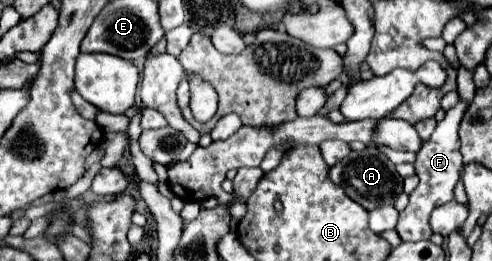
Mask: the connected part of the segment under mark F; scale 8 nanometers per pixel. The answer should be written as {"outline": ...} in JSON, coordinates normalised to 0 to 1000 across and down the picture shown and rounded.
{"outline":[[[931,387],[919,418],[907,425],[907,448],[890,471],[878,525],[858,556],[850,579],[850,602],[841,617],[846,670],[854,678],[850,716],[833,739],[833,778],[821,808],[813,808],[813,839],[805,862],[805,885],[817,923],[854,923],[874,916],[878,877],[870,877],[870,831],[886,785],[902,785],[923,762],[923,716],[935,693],[939,670],[939,586],[935,586],[935,533],[931,533],[931,487],[939,464],[943,425],[951,418],[947,387]]]}

